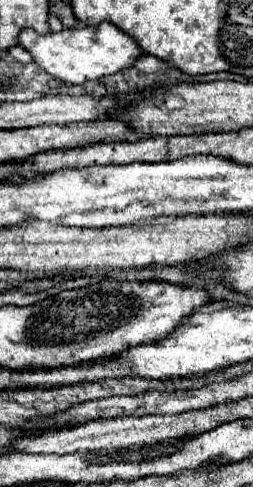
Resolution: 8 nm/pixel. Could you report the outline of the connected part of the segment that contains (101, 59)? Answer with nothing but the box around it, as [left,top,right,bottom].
[18,21,142,85]

